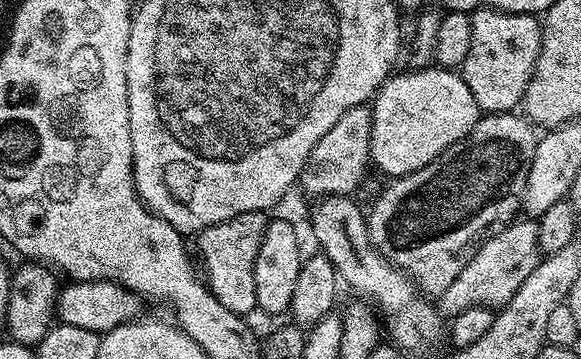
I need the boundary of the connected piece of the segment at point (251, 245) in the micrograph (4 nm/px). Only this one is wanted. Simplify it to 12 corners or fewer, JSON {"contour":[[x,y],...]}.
{"contour":[[246,212],[198,233],[205,283],[225,310],[256,311],[267,229]]}

